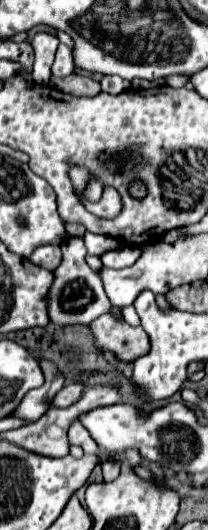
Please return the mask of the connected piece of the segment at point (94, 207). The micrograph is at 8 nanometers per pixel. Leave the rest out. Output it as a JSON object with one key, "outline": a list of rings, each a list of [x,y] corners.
{"outline":[[[107,189],[101,197],[99,203],[89,203],[85,201],[85,207],[97,215],[97,217],[105,217],[105,219],[113,219],[121,213],[123,209],[123,203],[121,203],[121,195],[115,191],[115,189]]]}

